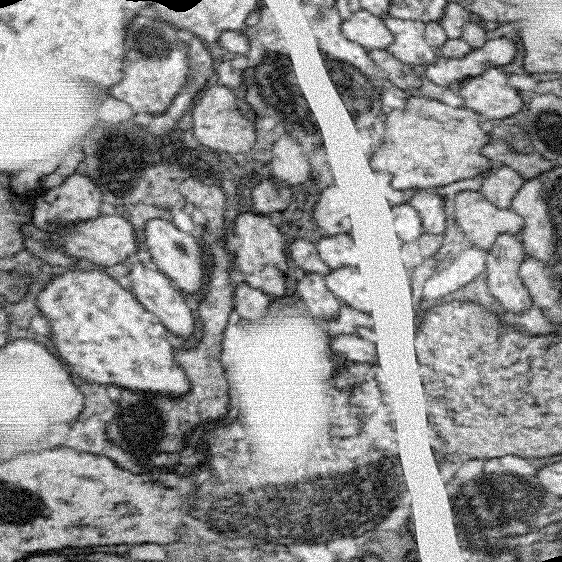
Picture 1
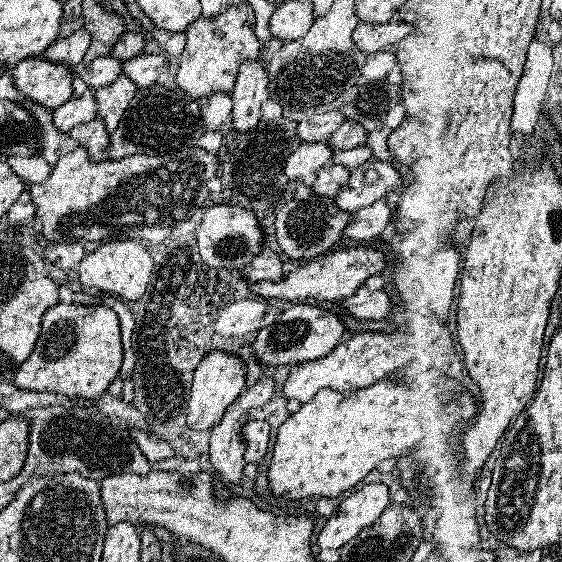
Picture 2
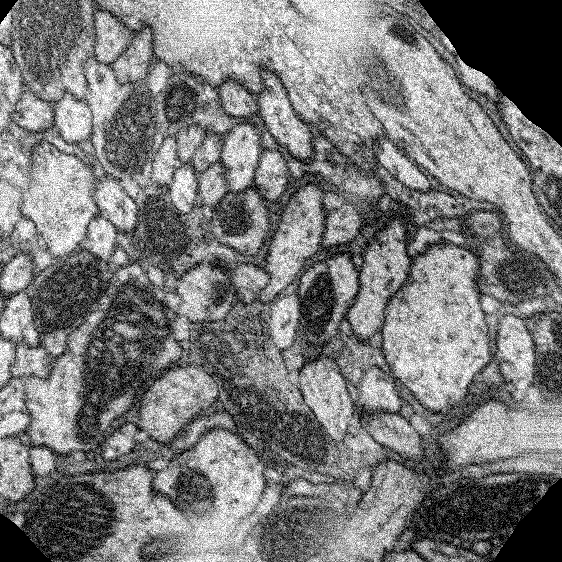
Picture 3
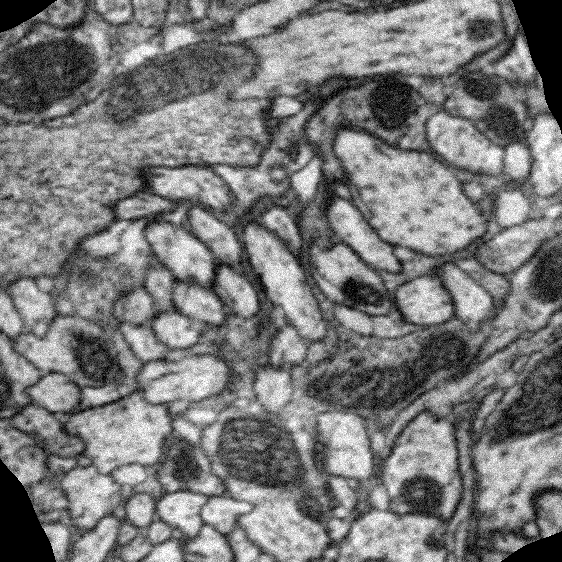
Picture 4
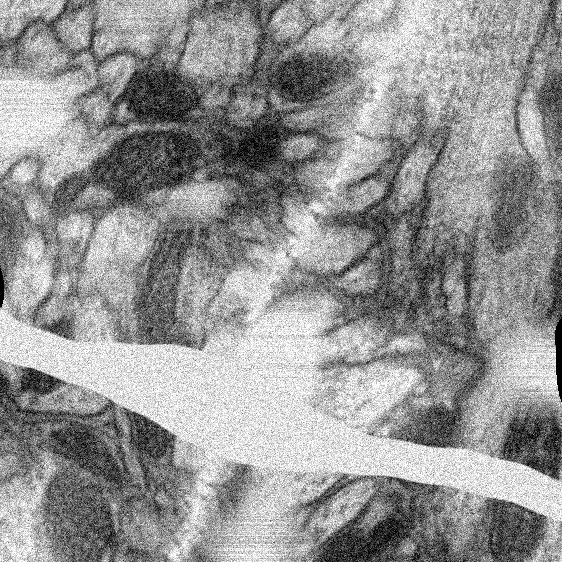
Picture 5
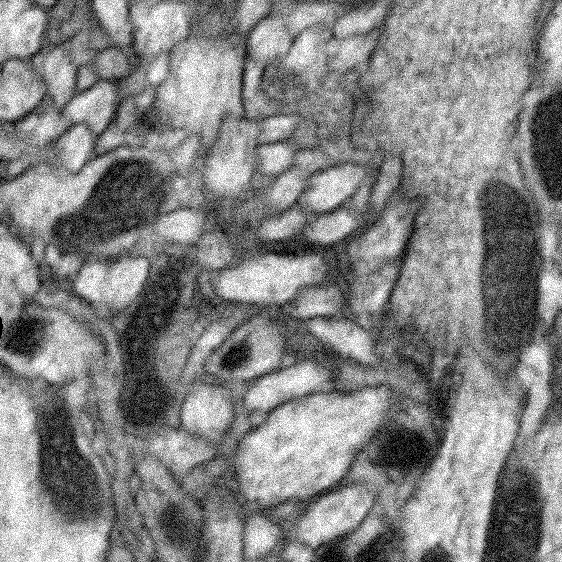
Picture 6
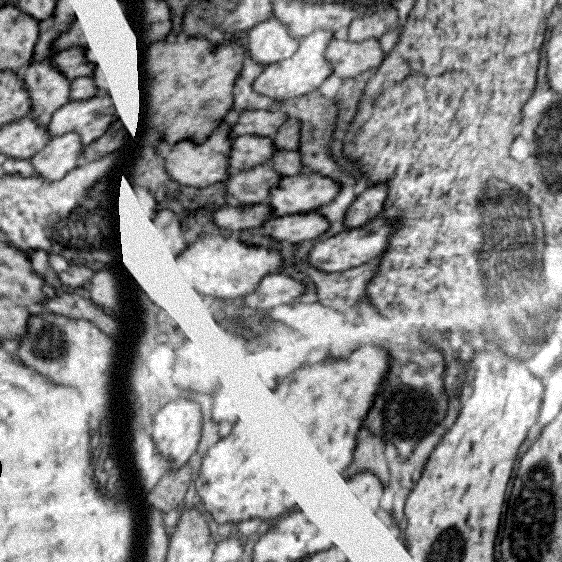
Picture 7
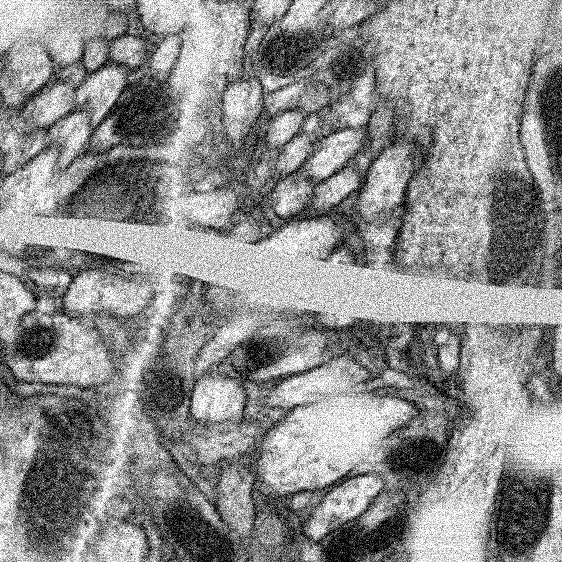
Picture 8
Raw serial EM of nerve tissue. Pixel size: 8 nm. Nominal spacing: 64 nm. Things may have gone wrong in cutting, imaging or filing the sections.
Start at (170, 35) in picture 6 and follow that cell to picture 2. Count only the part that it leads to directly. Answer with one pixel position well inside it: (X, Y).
(168, 0)

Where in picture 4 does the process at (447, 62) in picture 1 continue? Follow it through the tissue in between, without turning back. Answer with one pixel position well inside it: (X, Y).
(87, 554)

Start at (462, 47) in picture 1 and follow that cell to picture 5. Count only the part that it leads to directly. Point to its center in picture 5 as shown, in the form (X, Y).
(141, 43)

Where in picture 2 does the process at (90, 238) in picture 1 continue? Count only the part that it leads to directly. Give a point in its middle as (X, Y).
(220, 379)

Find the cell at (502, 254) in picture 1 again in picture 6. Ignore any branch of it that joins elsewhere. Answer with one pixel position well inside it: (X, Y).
(344, 55)

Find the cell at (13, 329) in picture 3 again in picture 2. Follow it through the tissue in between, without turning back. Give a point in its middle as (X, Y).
(114, 100)

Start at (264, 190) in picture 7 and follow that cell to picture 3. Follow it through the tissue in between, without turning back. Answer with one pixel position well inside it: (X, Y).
(213, 186)

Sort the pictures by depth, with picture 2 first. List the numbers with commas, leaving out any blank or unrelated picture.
2, 3, 5, 8, 4, 6, 7, 1

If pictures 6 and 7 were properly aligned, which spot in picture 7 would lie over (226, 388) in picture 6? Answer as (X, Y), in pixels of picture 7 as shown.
(200, 393)

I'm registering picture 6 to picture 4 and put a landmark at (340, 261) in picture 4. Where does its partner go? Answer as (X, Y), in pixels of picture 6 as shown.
(279, 348)

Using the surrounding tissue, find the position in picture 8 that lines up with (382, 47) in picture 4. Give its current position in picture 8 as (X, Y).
(469, 456)

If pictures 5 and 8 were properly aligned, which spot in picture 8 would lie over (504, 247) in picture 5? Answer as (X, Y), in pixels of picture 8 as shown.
(499, 279)

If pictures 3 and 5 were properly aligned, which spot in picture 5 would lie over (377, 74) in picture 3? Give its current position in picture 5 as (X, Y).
(513, 198)

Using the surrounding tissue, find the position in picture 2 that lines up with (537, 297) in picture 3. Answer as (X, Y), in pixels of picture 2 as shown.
(419, 502)

